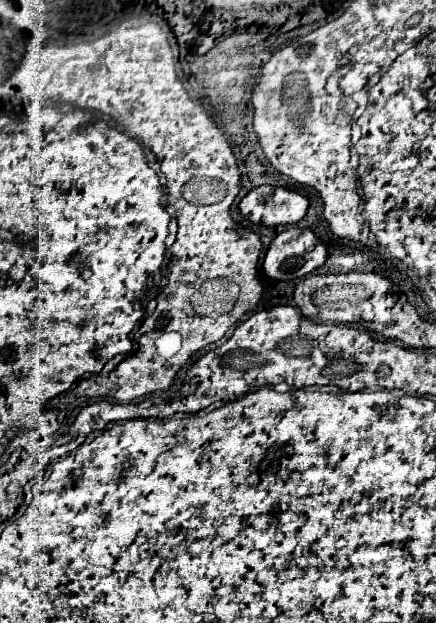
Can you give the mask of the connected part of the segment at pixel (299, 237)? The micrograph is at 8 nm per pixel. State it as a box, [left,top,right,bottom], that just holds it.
[263,228,327,280]

